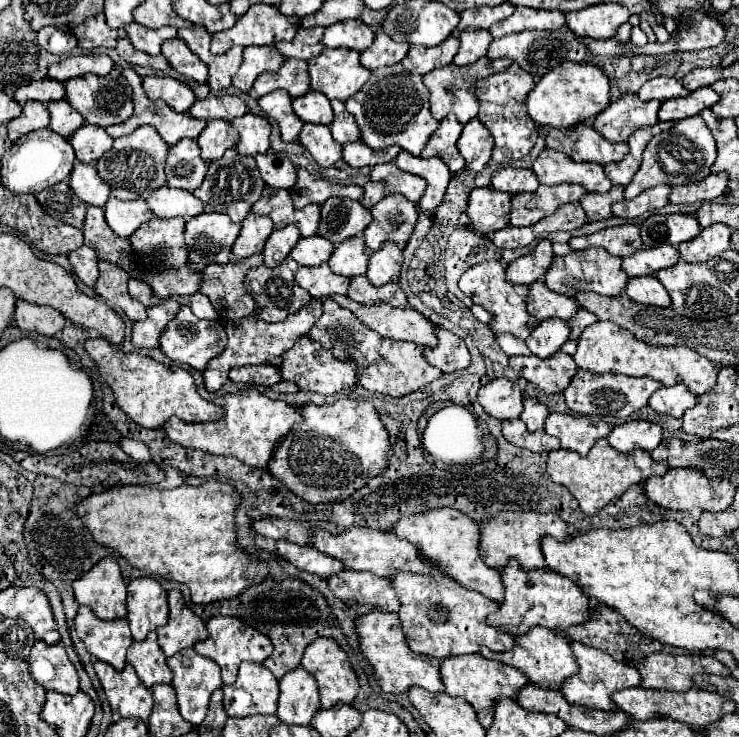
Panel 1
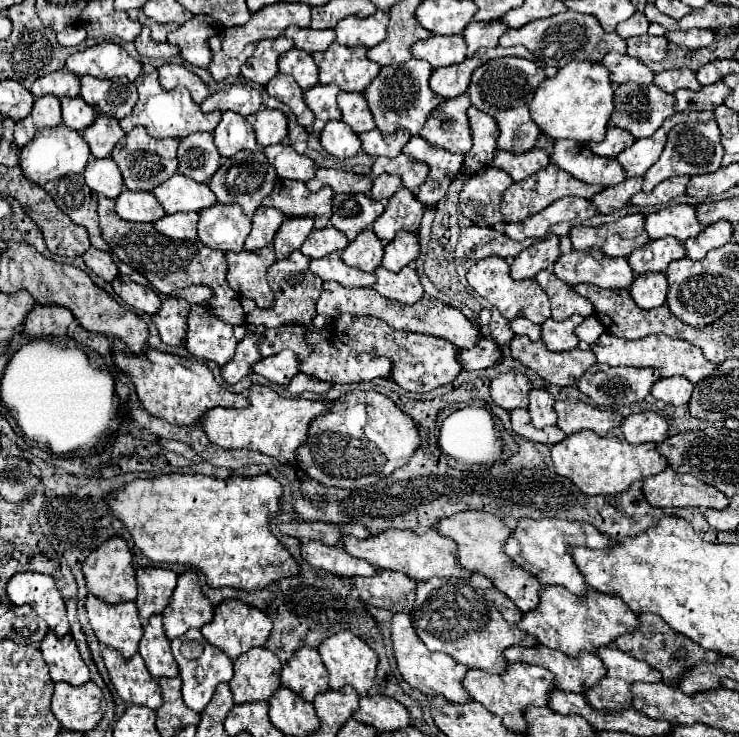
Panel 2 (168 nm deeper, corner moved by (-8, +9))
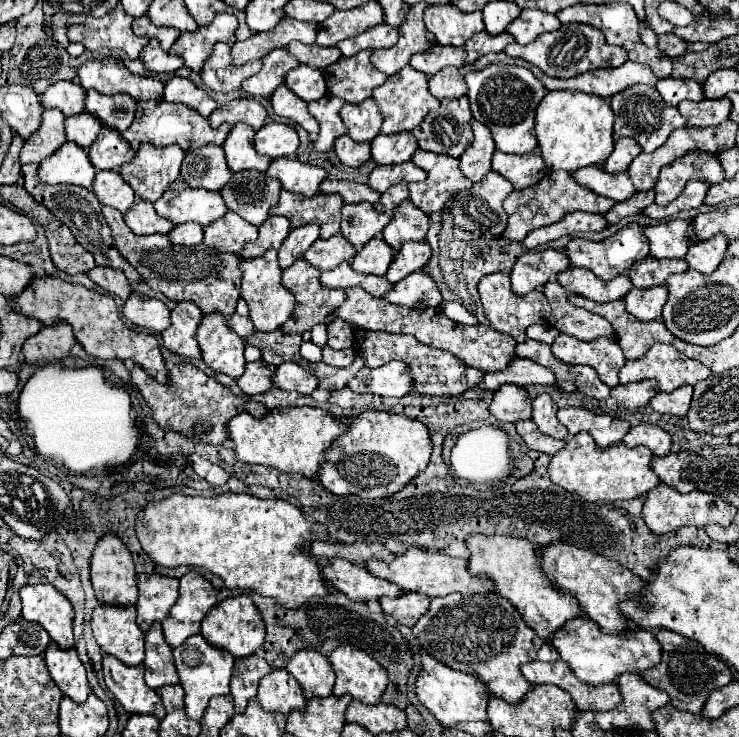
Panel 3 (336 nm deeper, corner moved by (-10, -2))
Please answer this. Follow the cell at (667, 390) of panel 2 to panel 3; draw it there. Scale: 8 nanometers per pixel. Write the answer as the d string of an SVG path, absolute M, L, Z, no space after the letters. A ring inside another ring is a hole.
M681 386L669 394L659 392L649 404L655 412L659 414L675 414L675 416L683 416L689 410L691 404L691 394L693 394L693 386Z

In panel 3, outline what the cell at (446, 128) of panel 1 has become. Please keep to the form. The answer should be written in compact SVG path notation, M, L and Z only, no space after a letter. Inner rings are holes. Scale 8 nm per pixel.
M469 98L443 100L435 112L427 114L427 120L415 128L413 136L421 150L447 154L459 158L473 142Z

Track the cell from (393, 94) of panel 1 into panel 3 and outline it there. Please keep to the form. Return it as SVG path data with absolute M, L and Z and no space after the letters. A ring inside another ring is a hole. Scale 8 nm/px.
M405 66L399 74L389 76L387 82L379 88L375 88L373 92L373 100L379 106L379 112L383 116L383 126L381 132L383 134L397 134L397 132L411 132L415 130L423 118L431 112L439 108L439 100L435 100L429 90L427 90L427 74L417 72L411 66Z

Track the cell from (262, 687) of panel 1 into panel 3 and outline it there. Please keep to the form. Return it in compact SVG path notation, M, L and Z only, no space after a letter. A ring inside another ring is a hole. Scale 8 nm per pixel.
M257 654L247 658L237 658L231 676L231 696L235 700L235 712L241 714L251 698L257 696L259 680L267 676L273 668Z

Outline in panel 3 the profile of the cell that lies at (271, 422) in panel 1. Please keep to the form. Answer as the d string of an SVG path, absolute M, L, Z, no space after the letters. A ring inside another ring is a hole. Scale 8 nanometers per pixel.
M279 406L269 410L263 418L253 418L249 412L241 412L227 422L227 432L233 442L237 460L247 464L263 464L289 474L303 474L313 478L323 464L323 454L335 438L345 432L345 424L323 408L311 406Z

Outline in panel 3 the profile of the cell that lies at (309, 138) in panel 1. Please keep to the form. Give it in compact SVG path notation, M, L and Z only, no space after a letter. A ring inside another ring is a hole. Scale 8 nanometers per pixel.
M347 134L335 140L335 154L345 166L361 166L371 158L369 142L355 142Z

